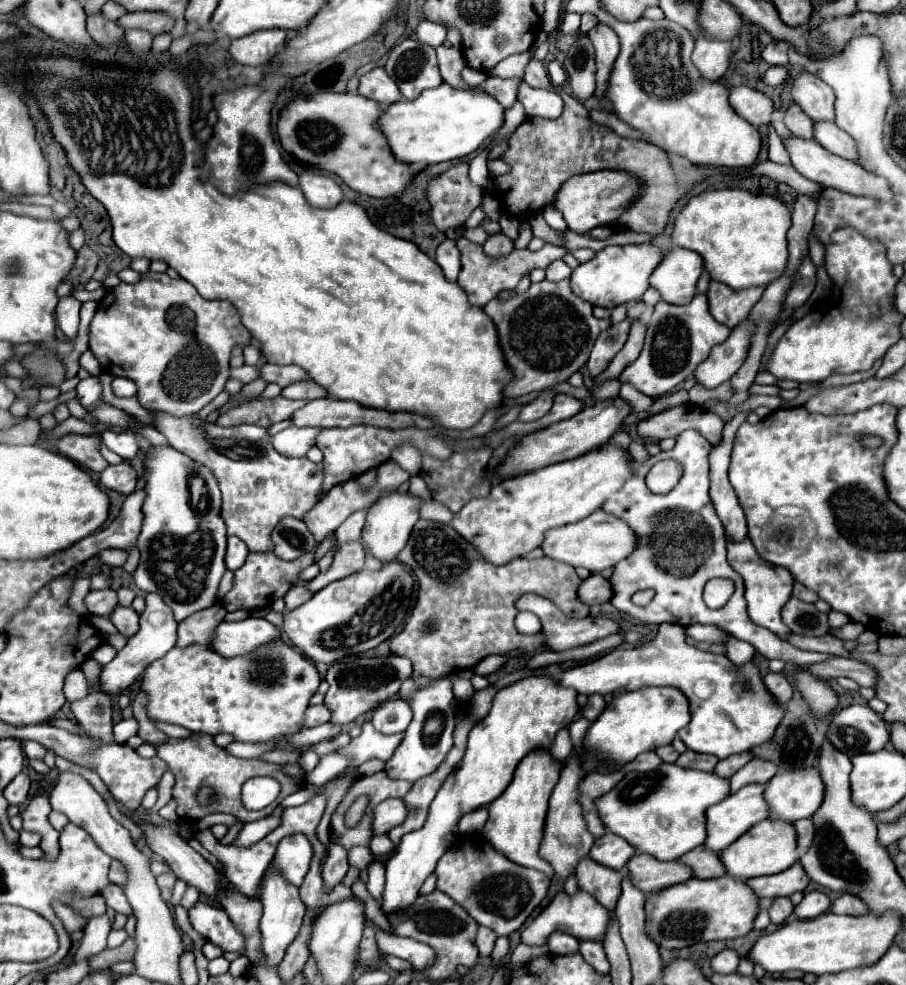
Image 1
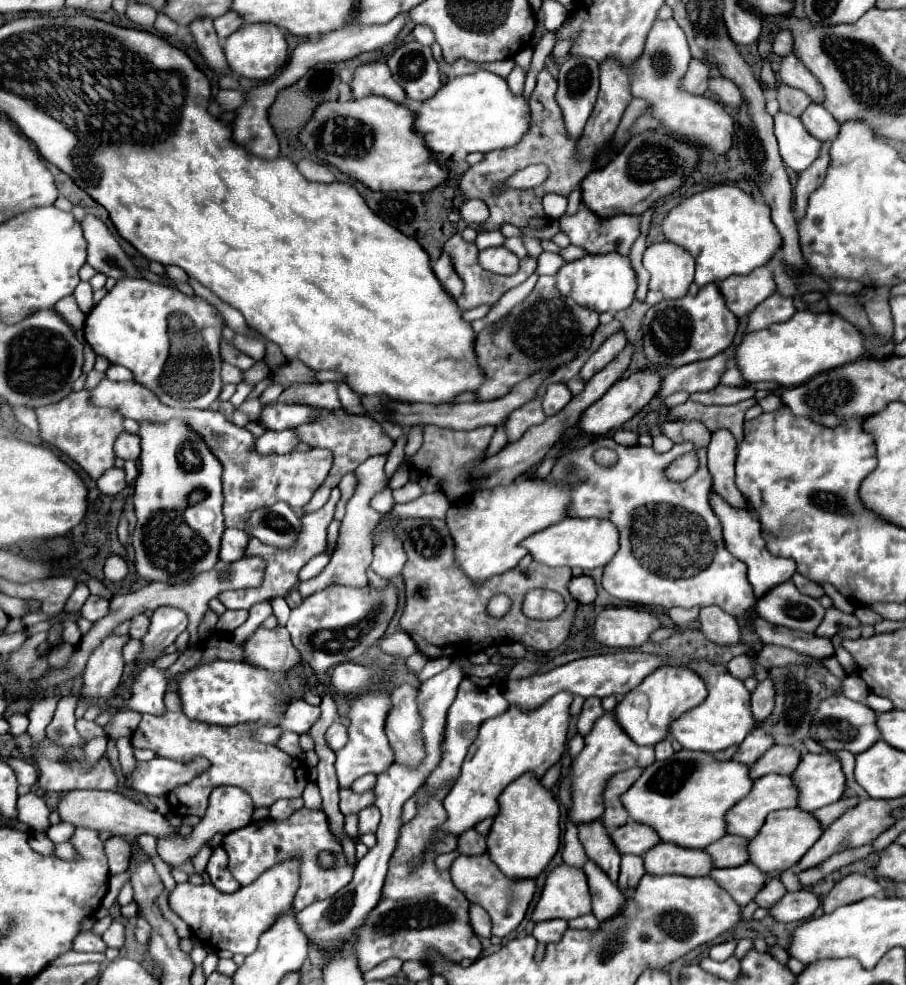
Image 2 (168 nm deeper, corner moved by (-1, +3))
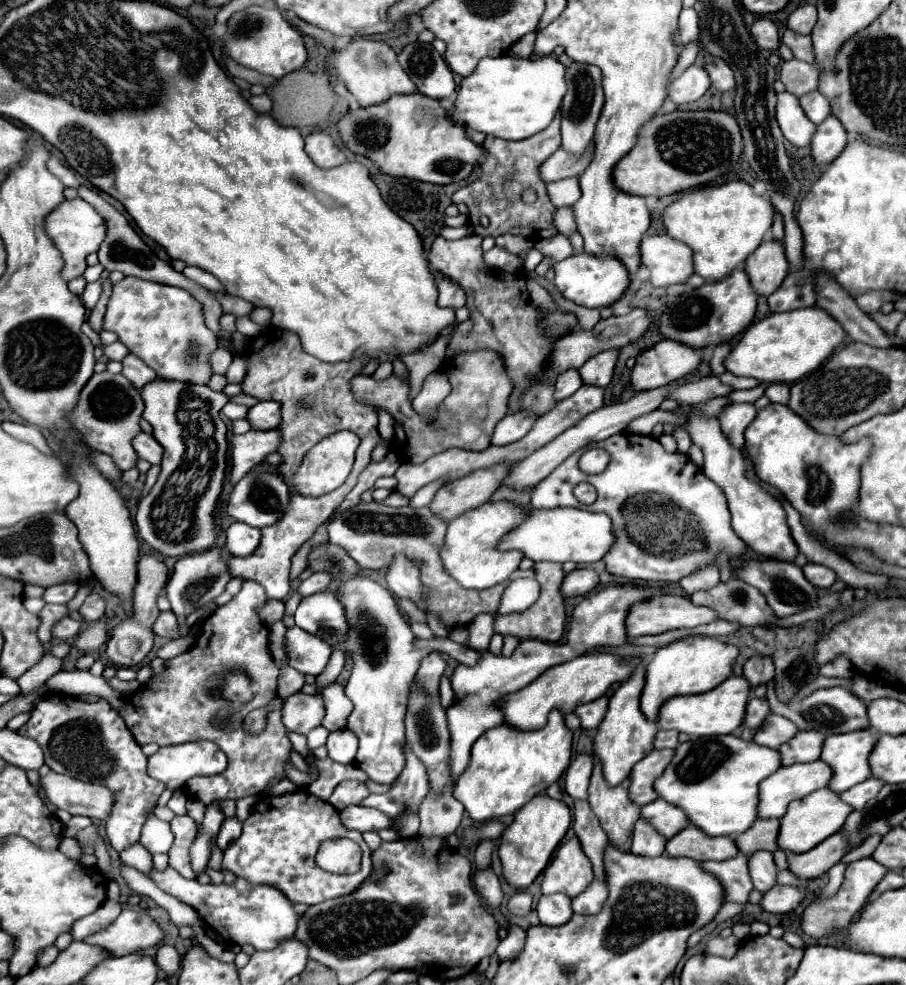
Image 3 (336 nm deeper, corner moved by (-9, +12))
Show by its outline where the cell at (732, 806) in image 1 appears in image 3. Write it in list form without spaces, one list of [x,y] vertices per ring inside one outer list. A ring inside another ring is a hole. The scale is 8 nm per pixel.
[[[822,759],[780,767],[774,775],[760,783],[758,815],[762,819],[780,819],[792,799],[800,799],[820,787],[828,787],[830,779],[832,769]]]

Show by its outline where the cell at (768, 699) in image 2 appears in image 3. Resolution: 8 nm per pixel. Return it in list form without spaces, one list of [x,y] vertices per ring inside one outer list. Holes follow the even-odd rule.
[[[752,697],[746,705],[746,713],[744,713],[744,723],[740,729],[744,727],[760,727],[766,719],[766,715],[770,713],[770,707],[768,707],[768,701],[766,699],[756,699]]]

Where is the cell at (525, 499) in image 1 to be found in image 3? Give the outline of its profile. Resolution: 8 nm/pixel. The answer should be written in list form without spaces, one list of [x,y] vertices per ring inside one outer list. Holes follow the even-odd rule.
[[[500,501],[500,503],[484,503],[482,507],[472,509],[460,515],[456,521],[448,523],[448,533],[440,549],[442,565],[448,571],[448,575],[452,575],[462,587],[478,591],[506,581],[518,569],[524,555],[520,551],[502,553],[496,549],[496,545],[502,539],[502,535],[520,525],[520,521],[524,519],[526,519],[524,507]]]

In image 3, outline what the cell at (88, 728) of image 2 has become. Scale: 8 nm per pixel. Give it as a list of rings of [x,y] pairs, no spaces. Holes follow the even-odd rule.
[[[48,693],[34,705],[28,723],[22,725],[18,733],[40,743],[44,763],[52,771],[76,779],[90,779],[116,793],[116,805],[106,817],[106,837],[116,851],[140,839],[142,825],[166,787],[148,775],[148,757],[142,753],[142,747],[128,731],[120,713],[116,713],[108,701],[98,699],[96,703],[86,703],[72,695]]]

